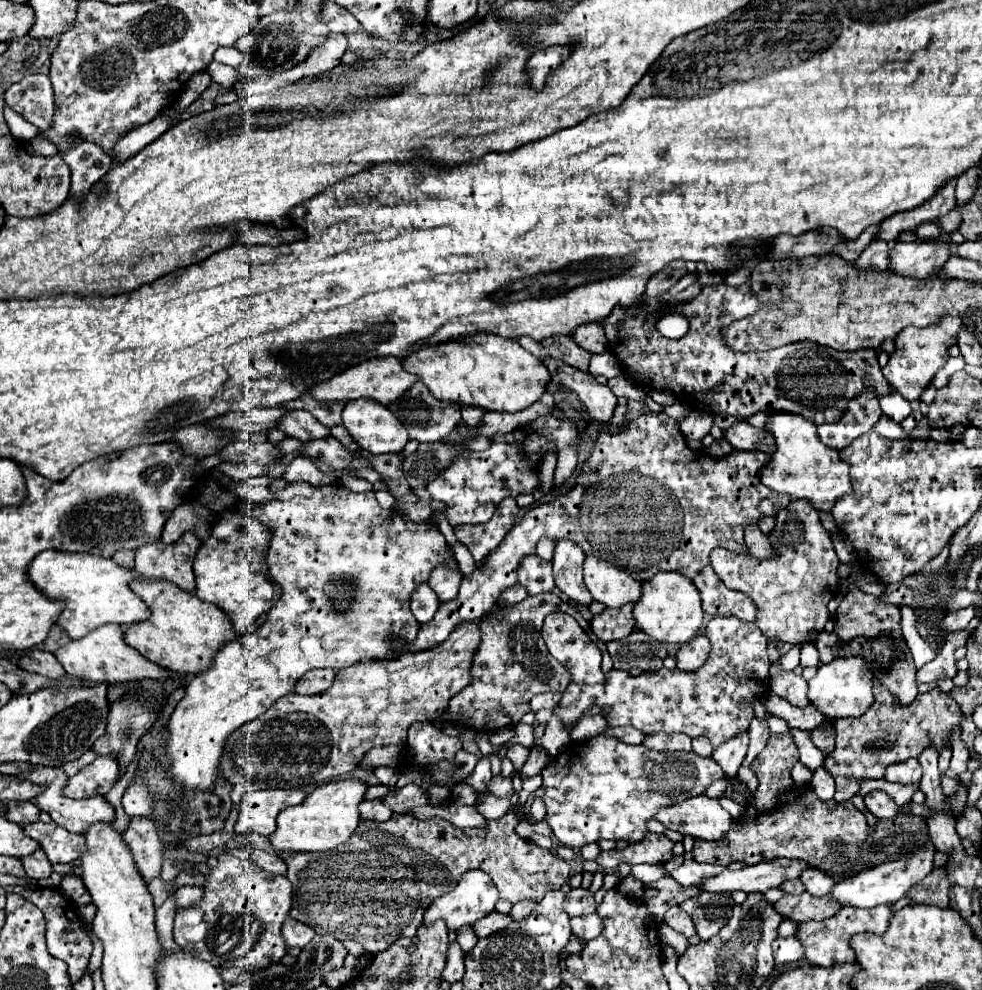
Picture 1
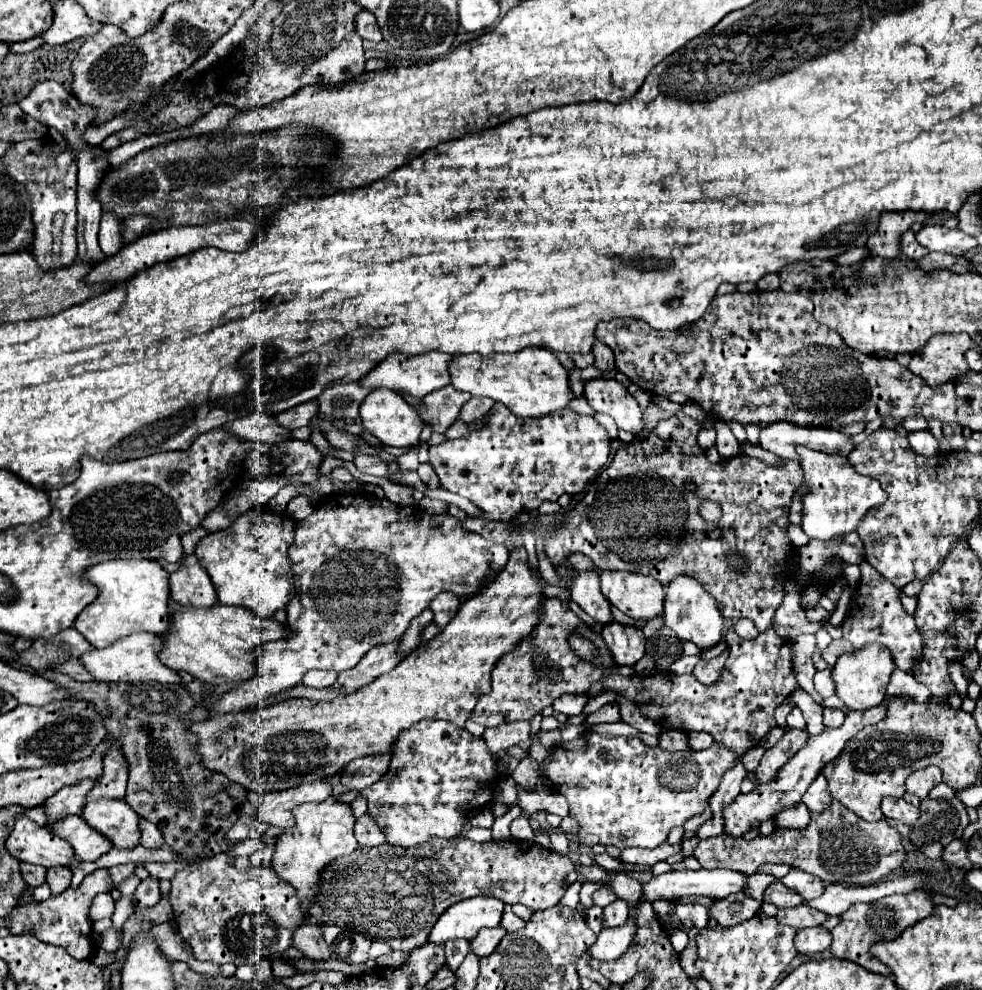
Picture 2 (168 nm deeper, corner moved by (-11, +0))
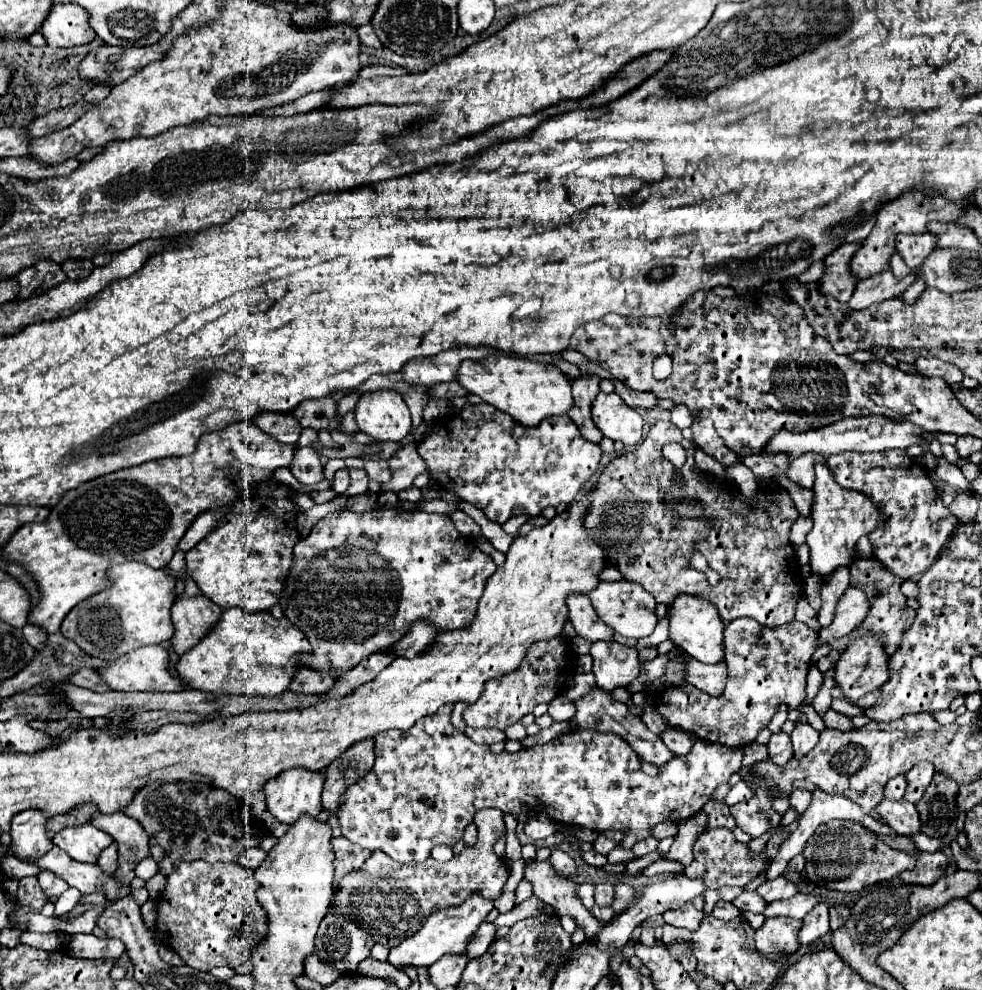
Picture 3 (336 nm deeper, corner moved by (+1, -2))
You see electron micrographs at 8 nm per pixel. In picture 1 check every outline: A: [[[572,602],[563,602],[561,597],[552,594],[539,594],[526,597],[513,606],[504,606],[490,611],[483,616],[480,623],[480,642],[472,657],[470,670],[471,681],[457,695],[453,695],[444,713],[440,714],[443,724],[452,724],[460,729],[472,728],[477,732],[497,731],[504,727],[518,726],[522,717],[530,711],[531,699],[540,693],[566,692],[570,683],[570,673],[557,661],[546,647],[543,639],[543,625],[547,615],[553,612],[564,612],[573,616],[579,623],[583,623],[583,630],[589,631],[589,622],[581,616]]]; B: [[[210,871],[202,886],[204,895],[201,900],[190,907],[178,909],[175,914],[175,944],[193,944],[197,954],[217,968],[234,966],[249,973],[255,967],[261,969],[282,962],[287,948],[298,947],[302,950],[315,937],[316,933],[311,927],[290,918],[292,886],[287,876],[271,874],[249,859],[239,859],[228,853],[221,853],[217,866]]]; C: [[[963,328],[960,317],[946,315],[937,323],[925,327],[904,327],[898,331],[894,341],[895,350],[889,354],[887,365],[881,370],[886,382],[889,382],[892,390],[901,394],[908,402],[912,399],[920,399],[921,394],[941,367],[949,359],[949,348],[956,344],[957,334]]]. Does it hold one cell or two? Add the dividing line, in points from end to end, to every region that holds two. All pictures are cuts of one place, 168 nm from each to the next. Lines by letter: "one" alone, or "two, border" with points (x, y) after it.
A: one
B: two, border (289, 916), (280, 926), (281, 937), (288, 947)
C: one

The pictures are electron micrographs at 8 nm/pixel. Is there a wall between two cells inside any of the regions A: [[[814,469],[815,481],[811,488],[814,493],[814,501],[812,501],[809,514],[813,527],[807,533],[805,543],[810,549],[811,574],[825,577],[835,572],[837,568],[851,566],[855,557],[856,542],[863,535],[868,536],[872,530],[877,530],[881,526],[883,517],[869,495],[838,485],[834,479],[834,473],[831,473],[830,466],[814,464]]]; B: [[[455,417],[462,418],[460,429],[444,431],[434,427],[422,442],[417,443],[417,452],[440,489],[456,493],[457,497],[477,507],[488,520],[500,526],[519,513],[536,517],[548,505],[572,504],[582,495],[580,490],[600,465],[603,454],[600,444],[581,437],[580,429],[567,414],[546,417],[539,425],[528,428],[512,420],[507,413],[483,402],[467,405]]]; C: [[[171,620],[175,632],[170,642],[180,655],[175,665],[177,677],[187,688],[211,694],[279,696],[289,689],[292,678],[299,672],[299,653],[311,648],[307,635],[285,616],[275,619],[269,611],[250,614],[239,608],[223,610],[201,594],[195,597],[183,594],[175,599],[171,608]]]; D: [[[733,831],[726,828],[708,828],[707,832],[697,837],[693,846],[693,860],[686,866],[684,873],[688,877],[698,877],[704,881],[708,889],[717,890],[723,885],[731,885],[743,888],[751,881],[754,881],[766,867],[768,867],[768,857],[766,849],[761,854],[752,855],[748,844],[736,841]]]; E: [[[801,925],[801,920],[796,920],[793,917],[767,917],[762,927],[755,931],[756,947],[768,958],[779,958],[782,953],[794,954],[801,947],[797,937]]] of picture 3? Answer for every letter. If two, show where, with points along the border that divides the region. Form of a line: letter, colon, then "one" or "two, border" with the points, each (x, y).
A: one
B: one
C: two, border (222, 609), (217, 621), (180, 656)
D: one
E: one

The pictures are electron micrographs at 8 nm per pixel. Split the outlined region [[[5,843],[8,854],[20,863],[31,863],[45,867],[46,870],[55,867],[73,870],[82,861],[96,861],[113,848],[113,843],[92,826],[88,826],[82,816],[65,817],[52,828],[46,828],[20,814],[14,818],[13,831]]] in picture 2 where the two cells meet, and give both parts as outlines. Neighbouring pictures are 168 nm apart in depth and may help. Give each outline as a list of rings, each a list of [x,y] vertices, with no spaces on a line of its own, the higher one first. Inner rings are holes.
[[[20,814],[14,818],[13,831],[6,840],[8,854],[20,863],[31,863],[47,869],[66,867],[73,870],[81,864],[68,841]]]
[[[69,816],[56,822],[52,833],[68,841],[75,851],[77,861],[96,861],[113,848],[113,843],[88,826],[82,816]]]

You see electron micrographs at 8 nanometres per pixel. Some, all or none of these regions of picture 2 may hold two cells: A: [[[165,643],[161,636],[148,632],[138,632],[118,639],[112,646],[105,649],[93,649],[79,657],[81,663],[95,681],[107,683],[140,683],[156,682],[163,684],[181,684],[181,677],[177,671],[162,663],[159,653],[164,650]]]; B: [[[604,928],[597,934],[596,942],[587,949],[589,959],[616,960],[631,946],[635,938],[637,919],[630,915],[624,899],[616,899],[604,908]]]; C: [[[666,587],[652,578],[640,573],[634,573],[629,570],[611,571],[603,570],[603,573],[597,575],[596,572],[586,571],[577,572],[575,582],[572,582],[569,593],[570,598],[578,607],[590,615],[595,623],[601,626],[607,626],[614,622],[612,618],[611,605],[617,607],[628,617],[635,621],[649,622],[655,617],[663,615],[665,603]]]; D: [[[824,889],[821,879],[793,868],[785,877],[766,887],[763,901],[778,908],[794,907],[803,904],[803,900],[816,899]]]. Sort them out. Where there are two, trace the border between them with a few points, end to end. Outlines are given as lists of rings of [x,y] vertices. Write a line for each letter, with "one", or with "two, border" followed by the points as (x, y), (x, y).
A: one
B: two, border (630, 915), (617, 926), (607, 926), (604, 928)
C: two, border (599, 576), (601, 594), (611, 604)
D: two, border (778, 880), (794, 890), (803, 899)

